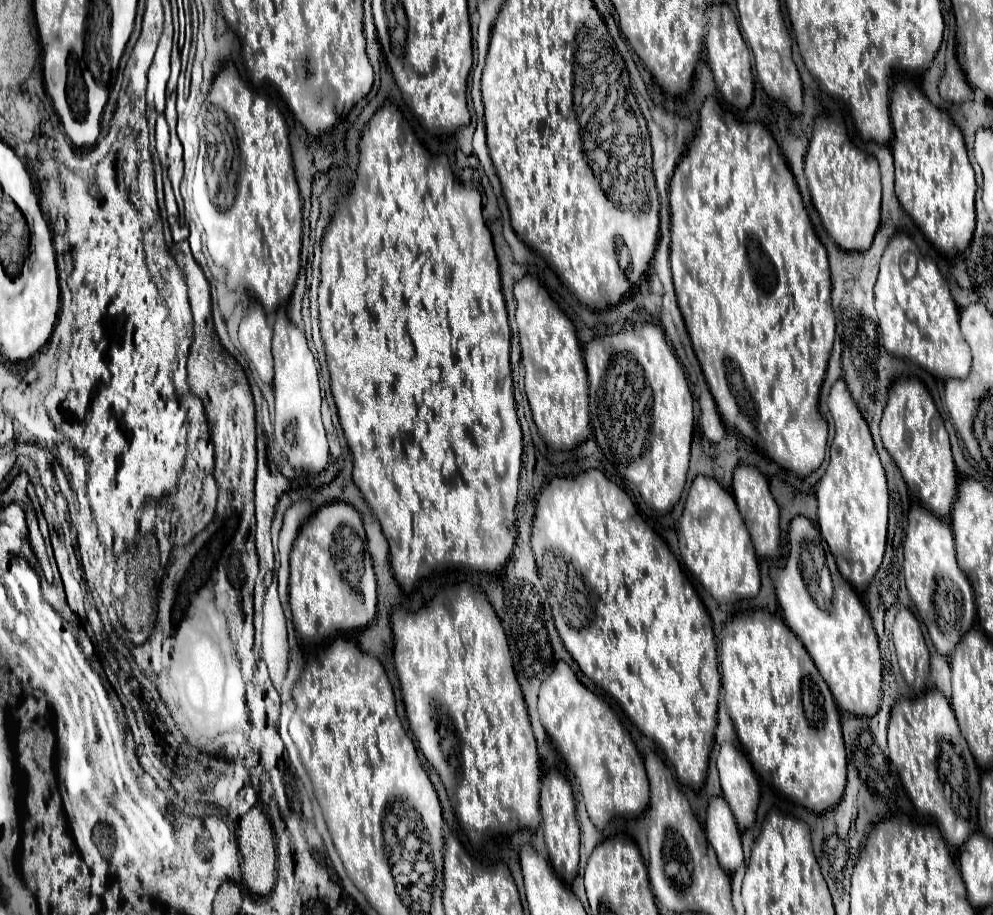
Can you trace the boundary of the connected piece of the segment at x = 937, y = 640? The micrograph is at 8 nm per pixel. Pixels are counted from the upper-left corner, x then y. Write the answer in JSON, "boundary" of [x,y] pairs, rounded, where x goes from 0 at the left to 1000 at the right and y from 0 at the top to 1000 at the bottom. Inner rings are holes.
{"boundary":[[[927,551],[917,553],[913,568],[915,575],[911,588],[911,616],[909,616],[911,638],[927,678],[936,689],[936,695],[944,713],[956,717],[964,702],[970,697],[970,693],[982,680],[984,664],[980,643],[976,640],[976,634],[964,619],[958,577],[948,566],[932,557]]]}

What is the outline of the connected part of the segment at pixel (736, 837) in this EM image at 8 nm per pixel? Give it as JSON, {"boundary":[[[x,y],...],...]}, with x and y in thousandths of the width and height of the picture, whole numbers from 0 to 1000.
{"boundary":[[[720,870],[714,874],[712,881],[712,896],[710,909],[714,922],[718,925],[724,944],[730,953],[740,953],[748,944],[748,929],[746,929],[746,911],[738,887],[728,870]]]}

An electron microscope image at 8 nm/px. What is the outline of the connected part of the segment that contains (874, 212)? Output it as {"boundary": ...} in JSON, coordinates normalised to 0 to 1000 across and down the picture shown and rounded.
{"boundary":[[[848,125],[821,129],[811,170],[811,192],[819,223],[835,258],[849,273],[875,273],[887,236],[887,190],[881,173],[857,155]]]}

